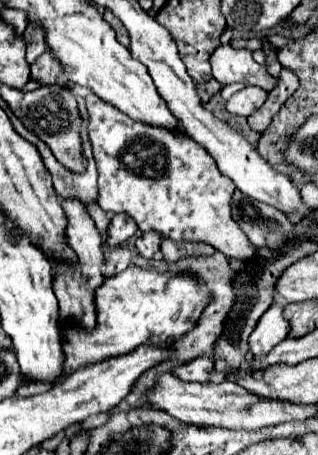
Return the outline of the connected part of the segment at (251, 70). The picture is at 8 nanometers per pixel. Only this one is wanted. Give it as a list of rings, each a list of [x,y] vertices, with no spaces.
[[[231,44],[219,46],[211,56],[213,76],[221,86],[243,82],[247,86],[259,86],[263,90],[273,90],[275,80],[269,76],[263,64],[257,64],[251,56],[249,48],[235,50]]]

